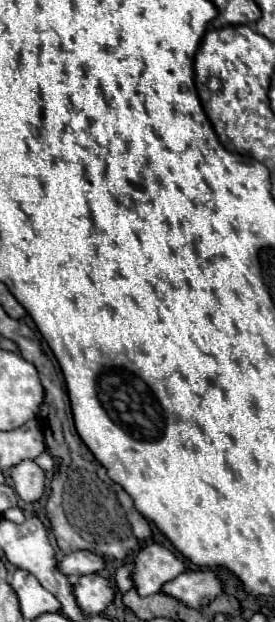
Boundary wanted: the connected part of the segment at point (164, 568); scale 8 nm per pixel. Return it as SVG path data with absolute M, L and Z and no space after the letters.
M151 543L145 545L135 559L133 581L139 595L145 597L161 591L167 581L173 581L179 573L185 571L187 567L181 557L177 557L173 551L159 543Z

